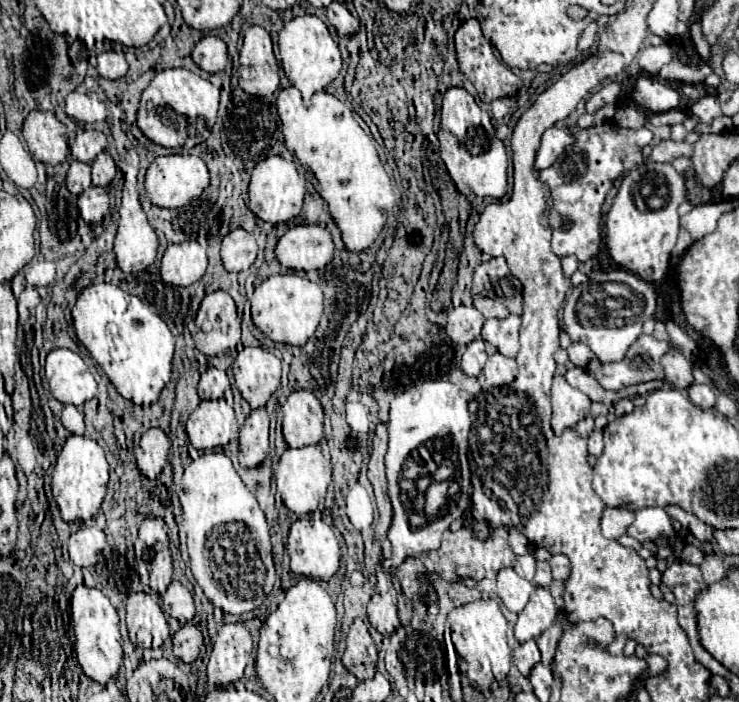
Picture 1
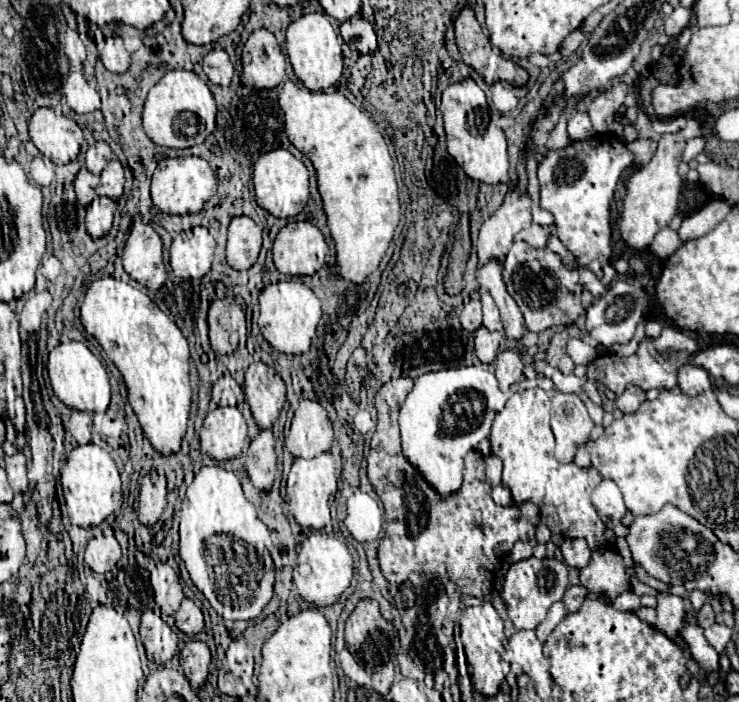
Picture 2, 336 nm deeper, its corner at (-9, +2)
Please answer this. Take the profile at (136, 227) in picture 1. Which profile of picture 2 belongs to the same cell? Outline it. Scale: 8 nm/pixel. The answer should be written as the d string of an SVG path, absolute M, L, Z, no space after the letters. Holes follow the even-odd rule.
M138 219L134 221L123 250L122 265L134 281L152 291L164 285L166 267L162 259L162 239L150 225Z

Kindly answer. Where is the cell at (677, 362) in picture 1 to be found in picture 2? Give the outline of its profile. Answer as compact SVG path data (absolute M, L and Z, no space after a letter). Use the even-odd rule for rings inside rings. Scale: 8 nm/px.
M686 363L686 365L682 365L678 369L678 385L690 397L700 395L702 391L706 391L706 389L712 387L708 371L702 369L702 367L698 367L698 365L694 365L694 363Z

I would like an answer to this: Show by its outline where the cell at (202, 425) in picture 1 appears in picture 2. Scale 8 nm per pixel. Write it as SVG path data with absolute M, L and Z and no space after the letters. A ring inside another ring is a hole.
M236 407L212 409L202 425L202 453L214 461L236 459L248 441L248 429L242 413Z

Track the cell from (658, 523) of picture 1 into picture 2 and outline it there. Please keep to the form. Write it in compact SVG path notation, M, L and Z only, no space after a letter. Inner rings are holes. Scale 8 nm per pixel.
M602 479L602 483L592 491L592 503L608 529L620 523L626 513L626 505L618 485L612 479Z

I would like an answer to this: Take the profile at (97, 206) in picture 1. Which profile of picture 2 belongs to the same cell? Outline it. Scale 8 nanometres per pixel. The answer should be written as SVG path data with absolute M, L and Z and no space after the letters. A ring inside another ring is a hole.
M98 197L86 207L86 231L96 239L104 237L112 229L112 217L116 203L108 197Z

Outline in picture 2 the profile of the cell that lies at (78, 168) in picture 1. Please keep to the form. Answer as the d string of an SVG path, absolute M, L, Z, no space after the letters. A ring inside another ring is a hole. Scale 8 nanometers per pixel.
M86 167L80 169L80 173L74 179L74 189L76 189L76 197L80 205L90 205L98 195L96 195L96 187L100 183L100 177L92 175Z

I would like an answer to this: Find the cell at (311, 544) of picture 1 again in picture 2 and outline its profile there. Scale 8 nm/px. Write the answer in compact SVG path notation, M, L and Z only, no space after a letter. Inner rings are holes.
M318 531L310 533L308 539L300 545L300 553L294 567L294 589L296 593L314 607L328 607L336 603L336 599L350 587L354 575L354 561L348 551L348 547L328 535L322 535Z

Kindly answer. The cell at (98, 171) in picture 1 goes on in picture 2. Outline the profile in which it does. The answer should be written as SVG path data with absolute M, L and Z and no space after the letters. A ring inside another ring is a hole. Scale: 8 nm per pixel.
M112 159L100 175L100 189L96 189L96 193L118 201L122 197L122 191L124 191L124 169L118 159Z

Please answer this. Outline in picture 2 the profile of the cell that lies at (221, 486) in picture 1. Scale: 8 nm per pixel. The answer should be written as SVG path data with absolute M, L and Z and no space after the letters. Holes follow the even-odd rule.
M218 465L202 467L180 509L180 559L192 583L224 619L254 619L272 599L274 563L268 545L270 531L246 501L238 477Z

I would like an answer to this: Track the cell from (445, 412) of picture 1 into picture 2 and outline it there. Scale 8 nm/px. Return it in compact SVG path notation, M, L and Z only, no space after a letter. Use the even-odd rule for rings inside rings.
M482 367L442 369L420 375L400 409L400 433L404 455L414 467L418 467L424 479L440 495L448 495L460 489L464 455L470 449L476 449L478 443L490 435L492 421L496 413L504 409L506 401L508 395L500 391L494 373ZM460 395L470 401L470 415L454 413L454 403L460 399Z

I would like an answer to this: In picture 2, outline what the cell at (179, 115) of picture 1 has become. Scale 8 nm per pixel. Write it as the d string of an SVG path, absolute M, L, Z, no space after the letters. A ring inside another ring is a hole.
M168 71L150 91L144 103L144 131L162 147L186 149L204 143L216 125L216 103L208 85L190 71Z

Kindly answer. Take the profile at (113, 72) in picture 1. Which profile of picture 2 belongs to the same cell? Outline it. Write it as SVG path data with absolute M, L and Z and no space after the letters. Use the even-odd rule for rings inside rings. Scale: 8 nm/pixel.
M118 35L106 39L106 47L100 51L100 59L112 73L124 73L130 67L130 53Z

